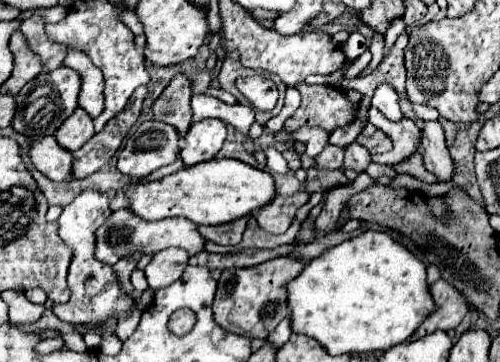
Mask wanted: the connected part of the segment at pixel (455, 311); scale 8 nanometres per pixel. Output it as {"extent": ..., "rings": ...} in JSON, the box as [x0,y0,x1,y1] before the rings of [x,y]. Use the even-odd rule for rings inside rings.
{"extent":[408,278,470,342],"rings":[[[442,278],[430,286],[430,294],[436,310],[420,324],[420,328],[416,330],[416,334],[412,334],[412,338],[408,338],[408,342],[432,334],[434,330],[454,330],[470,310],[470,306],[464,302],[464,296],[448,286],[448,282],[444,282]]]}

